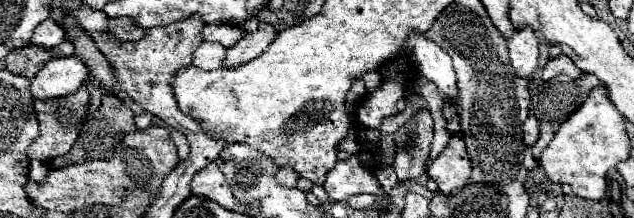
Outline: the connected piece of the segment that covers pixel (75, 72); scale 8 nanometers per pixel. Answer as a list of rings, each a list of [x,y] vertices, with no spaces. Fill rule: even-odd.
[[[75,55],[47,61],[31,81],[31,93],[37,99],[65,97],[75,93],[89,77],[87,67]]]

